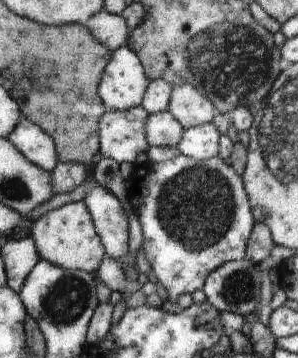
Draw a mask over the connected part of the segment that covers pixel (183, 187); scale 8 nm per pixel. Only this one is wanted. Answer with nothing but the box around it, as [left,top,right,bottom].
[126,154,256,302]

